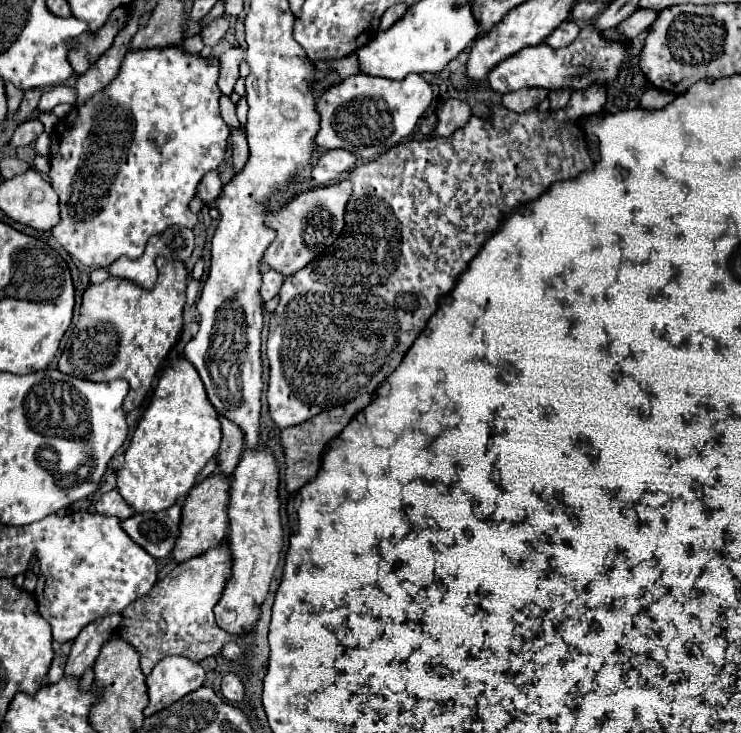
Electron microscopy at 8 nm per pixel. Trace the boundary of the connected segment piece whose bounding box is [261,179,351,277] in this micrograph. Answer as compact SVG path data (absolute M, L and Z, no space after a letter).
M345 179L329 187L303 191L291 197L281 209L269 211L267 225L273 227L277 235L273 243L267 247L261 261L267 263L271 269L279 271L283 277L287 277L305 267L311 259L315 259L323 251L327 251L327 247L339 237L343 229L345 205L349 201L349 195L351 195L351 183Z

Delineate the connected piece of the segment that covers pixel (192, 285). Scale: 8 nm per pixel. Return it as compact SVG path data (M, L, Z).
M191 279L187 284L186 289L186 305L191 306L196 303L201 292L201 282Z

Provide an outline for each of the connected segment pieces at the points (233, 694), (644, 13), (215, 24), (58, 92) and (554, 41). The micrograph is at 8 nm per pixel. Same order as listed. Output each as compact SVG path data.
M229 673L223 677L223 683L221 683L221 693L223 697L229 701L229 703L237 703L243 699L243 683L237 675Z
M637 9L631 17L627 17L623 23L617 25L617 31L623 39L633 39L639 33L643 33L645 29L651 27L651 23L655 21L657 13L651 9Z
M223 17L207 23L207 25L203 27L203 31L201 31L203 43L209 45L209 47L215 47L215 45L219 43L219 39L227 33L227 29L229 29L229 23L227 23L227 19L223 19Z
M55 85L55 87L49 87L43 95L41 95L41 101L39 101L39 109L41 111L51 111L55 105L59 103L69 103L69 105L75 105L77 101L77 95L71 87L65 87L65 85Z
M565 21L565 23L561 23L561 25L545 39L545 43L547 43L549 47L559 49L559 47L567 47L577 35L579 35L579 27L577 27L573 21Z

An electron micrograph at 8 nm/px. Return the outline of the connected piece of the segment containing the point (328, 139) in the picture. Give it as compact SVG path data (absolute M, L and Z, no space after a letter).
M361 73L347 77L317 99L319 131L315 143L323 149L347 149L363 161L377 159L415 129L431 99L431 87L417 73L407 75L403 81L377 79Z

